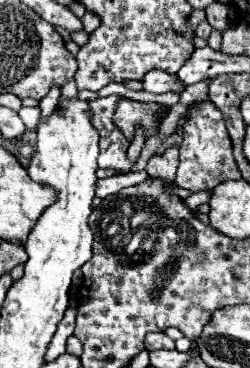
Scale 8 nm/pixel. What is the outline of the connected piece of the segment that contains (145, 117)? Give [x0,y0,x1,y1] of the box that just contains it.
[114,102,158,140]

